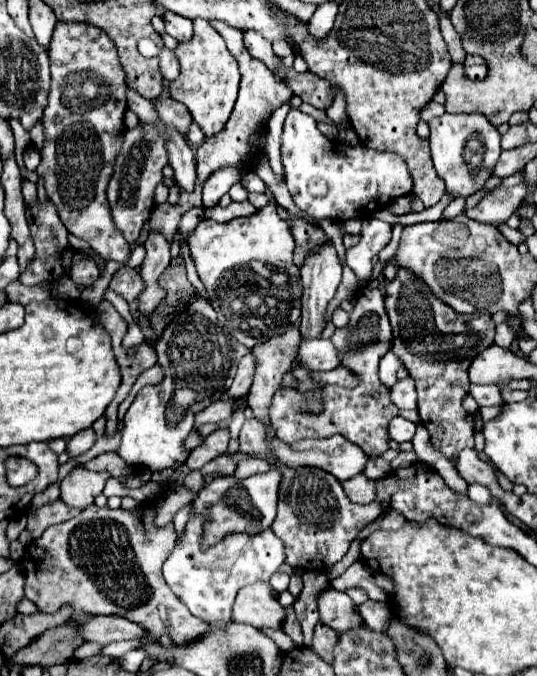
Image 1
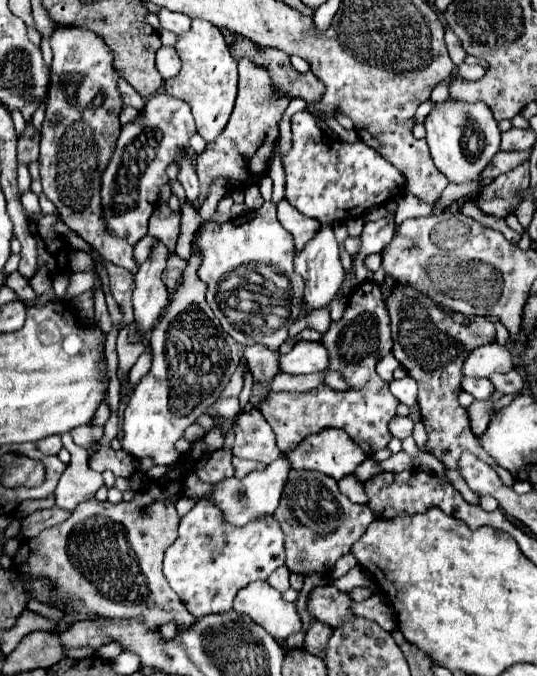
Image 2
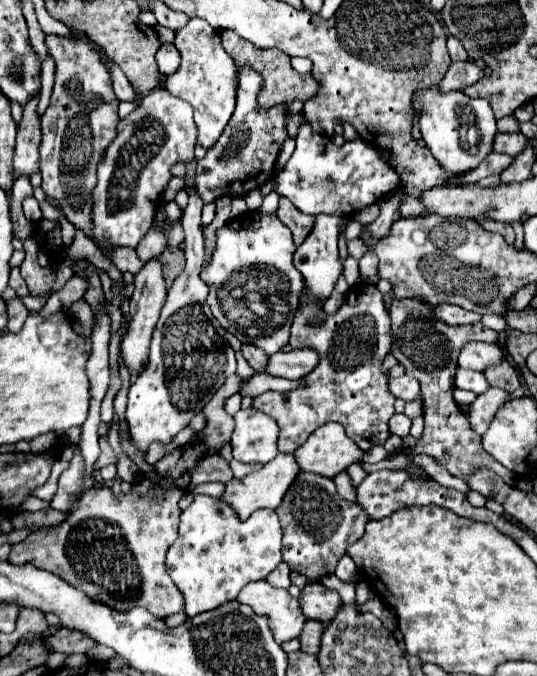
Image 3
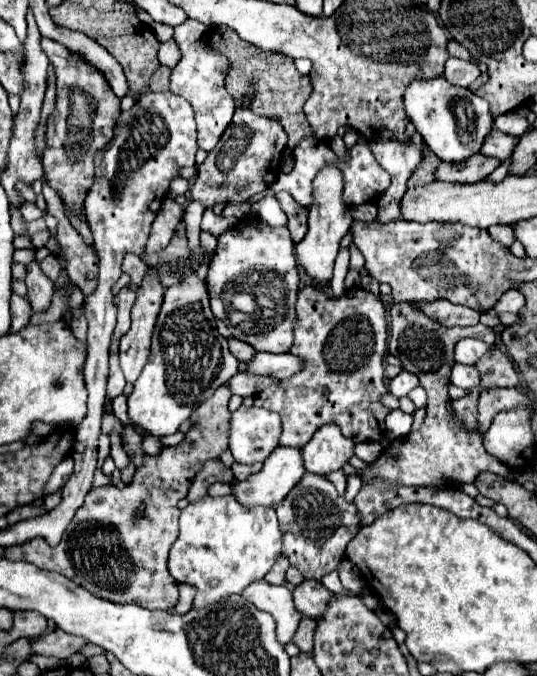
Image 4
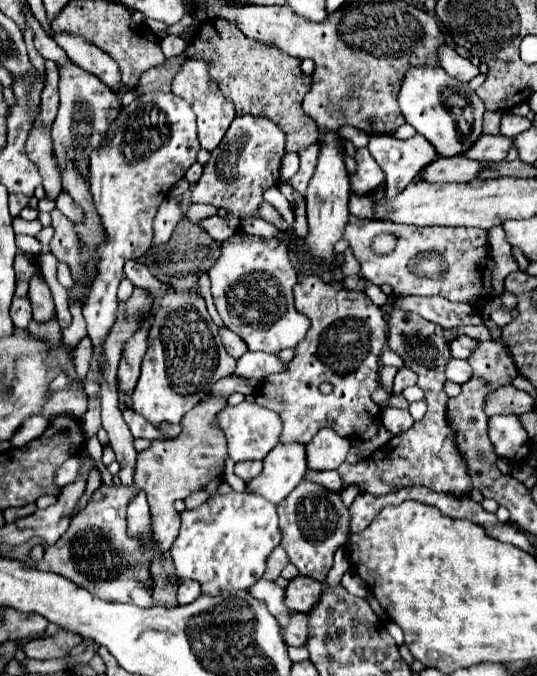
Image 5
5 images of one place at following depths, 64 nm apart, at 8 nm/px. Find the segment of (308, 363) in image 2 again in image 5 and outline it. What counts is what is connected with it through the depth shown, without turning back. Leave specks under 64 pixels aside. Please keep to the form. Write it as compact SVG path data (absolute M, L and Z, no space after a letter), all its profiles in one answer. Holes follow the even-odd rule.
M246 352L242 358L238 358L238 366L236 366L236 376L242 378L254 378L254 380L262 380L270 374L278 374L286 370L284 360L280 360L274 354L266 354L266 352Z

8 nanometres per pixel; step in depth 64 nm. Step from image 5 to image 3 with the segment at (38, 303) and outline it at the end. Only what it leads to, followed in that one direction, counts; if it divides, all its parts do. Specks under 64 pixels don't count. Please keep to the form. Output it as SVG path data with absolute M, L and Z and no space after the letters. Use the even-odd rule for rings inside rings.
M24 240L24 252L26 252L26 258L20 264L20 272L22 272L22 278L26 280L26 284L30 288L30 294L38 296L38 294L48 292L50 286L54 284L54 272L50 272L48 268L42 268L38 264L36 242L34 240Z

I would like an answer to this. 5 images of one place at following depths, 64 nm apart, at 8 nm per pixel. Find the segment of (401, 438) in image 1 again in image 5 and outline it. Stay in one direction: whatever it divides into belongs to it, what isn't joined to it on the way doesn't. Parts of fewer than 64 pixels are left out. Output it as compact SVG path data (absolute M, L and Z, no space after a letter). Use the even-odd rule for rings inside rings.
M384 408L382 410L382 424L388 428L390 434L400 434L400 432L406 432L414 420L410 416L408 410L400 410L400 408Z

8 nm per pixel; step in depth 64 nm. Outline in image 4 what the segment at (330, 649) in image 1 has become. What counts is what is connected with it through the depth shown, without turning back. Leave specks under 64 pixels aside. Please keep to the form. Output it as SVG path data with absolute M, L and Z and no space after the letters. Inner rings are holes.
M302 618L300 626L298 626L298 632L292 640L306 654L312 654L312 648L314 648L314 628L316 628L314 618Z

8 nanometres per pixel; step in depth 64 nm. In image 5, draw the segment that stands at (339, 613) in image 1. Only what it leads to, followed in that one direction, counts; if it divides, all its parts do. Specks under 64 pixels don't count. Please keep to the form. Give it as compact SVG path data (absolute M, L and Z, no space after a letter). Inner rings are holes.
M298 576L290 580L286 588L286 606L292 608L294 612L304 612L308 614L310 608L318 602L318 596L322 594L322 584L312 578Z

